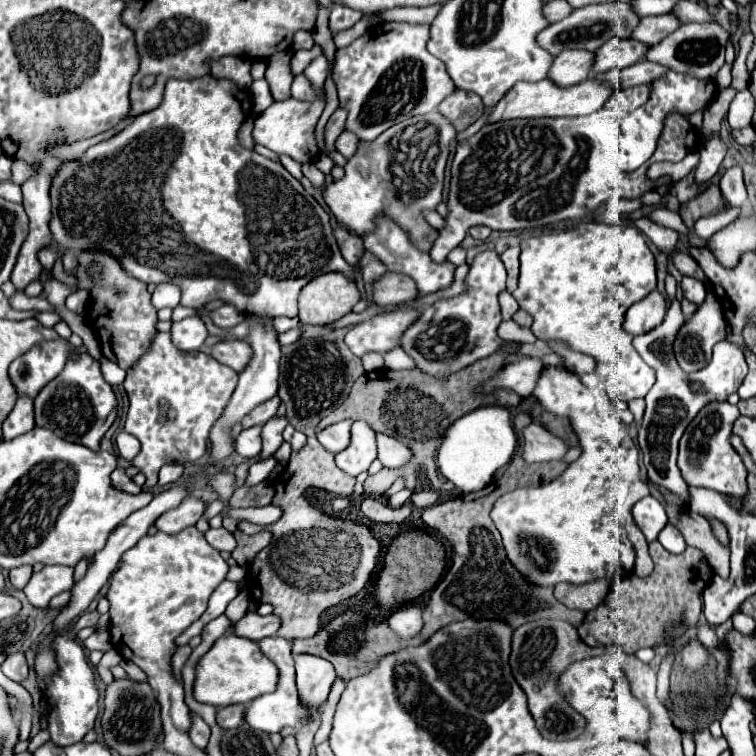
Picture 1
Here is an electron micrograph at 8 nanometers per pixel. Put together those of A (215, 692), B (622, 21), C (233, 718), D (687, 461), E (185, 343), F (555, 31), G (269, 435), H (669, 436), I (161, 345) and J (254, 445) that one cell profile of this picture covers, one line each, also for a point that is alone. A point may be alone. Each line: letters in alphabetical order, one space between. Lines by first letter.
A
B F
C
D
E
G
H
I
J

